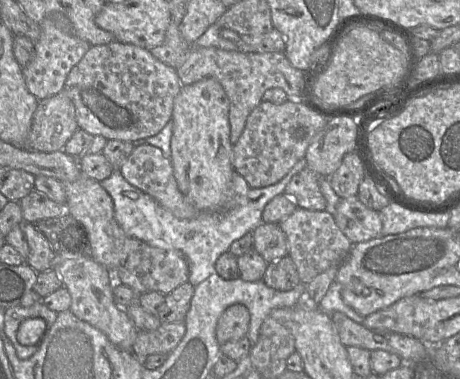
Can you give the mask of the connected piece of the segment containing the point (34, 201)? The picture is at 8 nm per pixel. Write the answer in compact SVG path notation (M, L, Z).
M36 190L22 198L19 204L24 222L31 224L35 224L42 219L68 214L65 204L57 203Z

